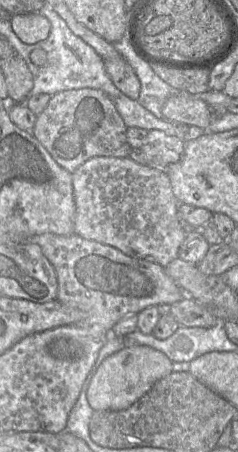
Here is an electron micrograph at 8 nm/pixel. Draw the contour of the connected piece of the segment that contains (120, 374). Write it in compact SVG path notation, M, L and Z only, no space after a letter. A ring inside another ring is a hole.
M149 346L126 347L101 363L87 390L88 403L94 411L125 410L144 396L157 381L171 374L172 363L163 352Z

